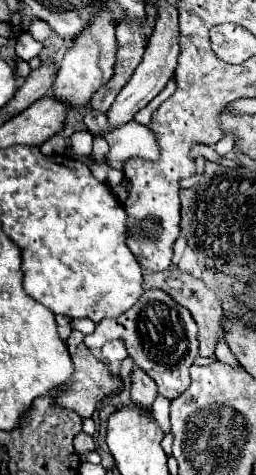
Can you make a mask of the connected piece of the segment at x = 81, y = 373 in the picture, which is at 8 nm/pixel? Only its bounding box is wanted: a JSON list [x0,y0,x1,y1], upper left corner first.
[58,332,124,418]

